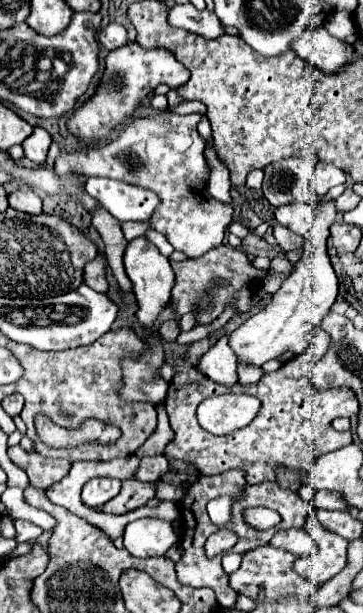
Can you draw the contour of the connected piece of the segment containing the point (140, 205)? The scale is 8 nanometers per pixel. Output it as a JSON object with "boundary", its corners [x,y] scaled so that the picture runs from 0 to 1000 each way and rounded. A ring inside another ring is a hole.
{"boundary":[[[245,290],[234,297],[234,310],[267,323],[300,349],[344,359],[410,359],[421,343],[438,336],[438,323],[427,313],[377,307],[366,300],[306,294],[306,290]]]}

